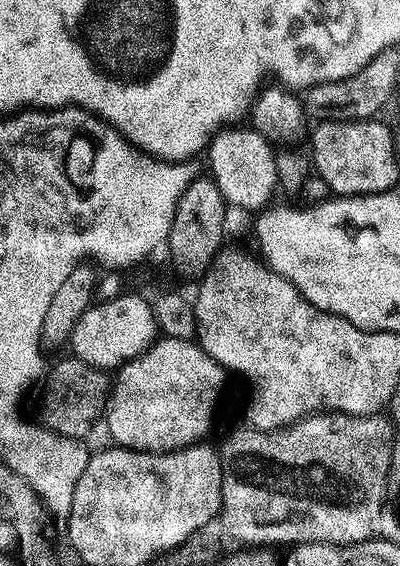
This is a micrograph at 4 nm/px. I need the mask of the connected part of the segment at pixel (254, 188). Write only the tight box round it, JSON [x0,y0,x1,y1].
[208,128,278,212]

